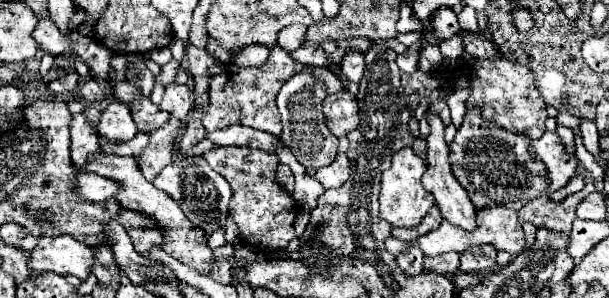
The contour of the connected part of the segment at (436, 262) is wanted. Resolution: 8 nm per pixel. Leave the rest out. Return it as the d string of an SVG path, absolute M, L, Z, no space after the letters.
M447 252L447 254L441 254L439 258L425 258L423 266L425 266L425 270L449 276L459 268L459 254L457 252Z

